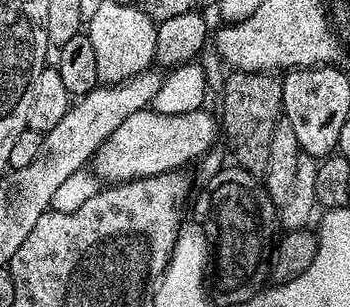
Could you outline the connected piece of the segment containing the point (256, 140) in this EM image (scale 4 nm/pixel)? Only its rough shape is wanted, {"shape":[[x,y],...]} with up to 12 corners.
{"shape":[[233,71],[219,127],[264,172],[281,109],[276,74]]}

